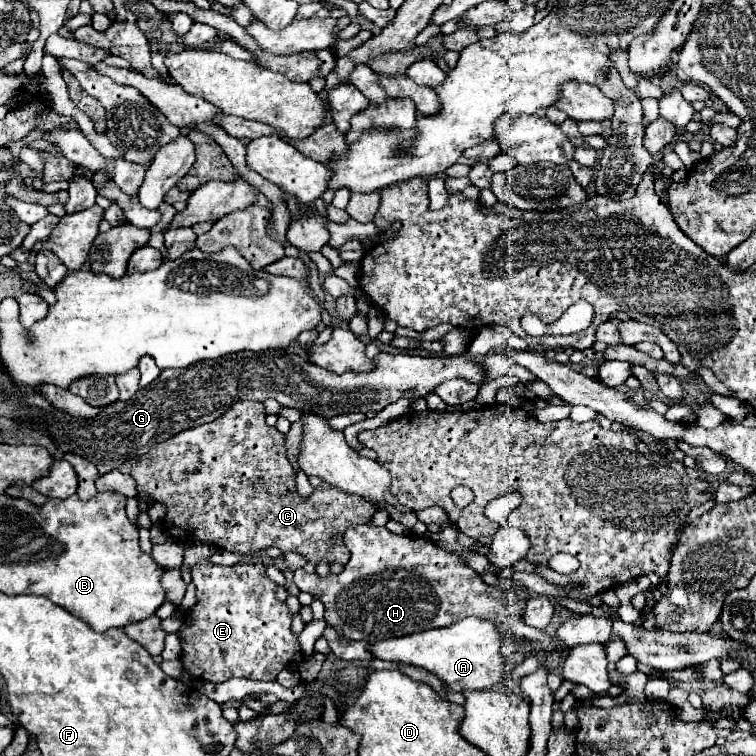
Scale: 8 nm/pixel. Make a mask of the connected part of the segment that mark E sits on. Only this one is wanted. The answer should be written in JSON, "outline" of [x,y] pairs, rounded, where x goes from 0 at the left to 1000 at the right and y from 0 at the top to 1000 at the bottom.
{"outline":[[[267,741],[254,751],[254,770],[259,775],[262,796],[251,810],[246,810],[243,825],[235,833],[246,889],[251,889],[257,897],[275,902],[296,902],[310,894],[336,899],[365,899],[368,889],[389,876],[389,868],[397,862],[397,849],[394,841],[386,836],[386,812],[381,802],[365,791],[368,772],[352,762],[349,749],[320,746],[299,751]]]}

